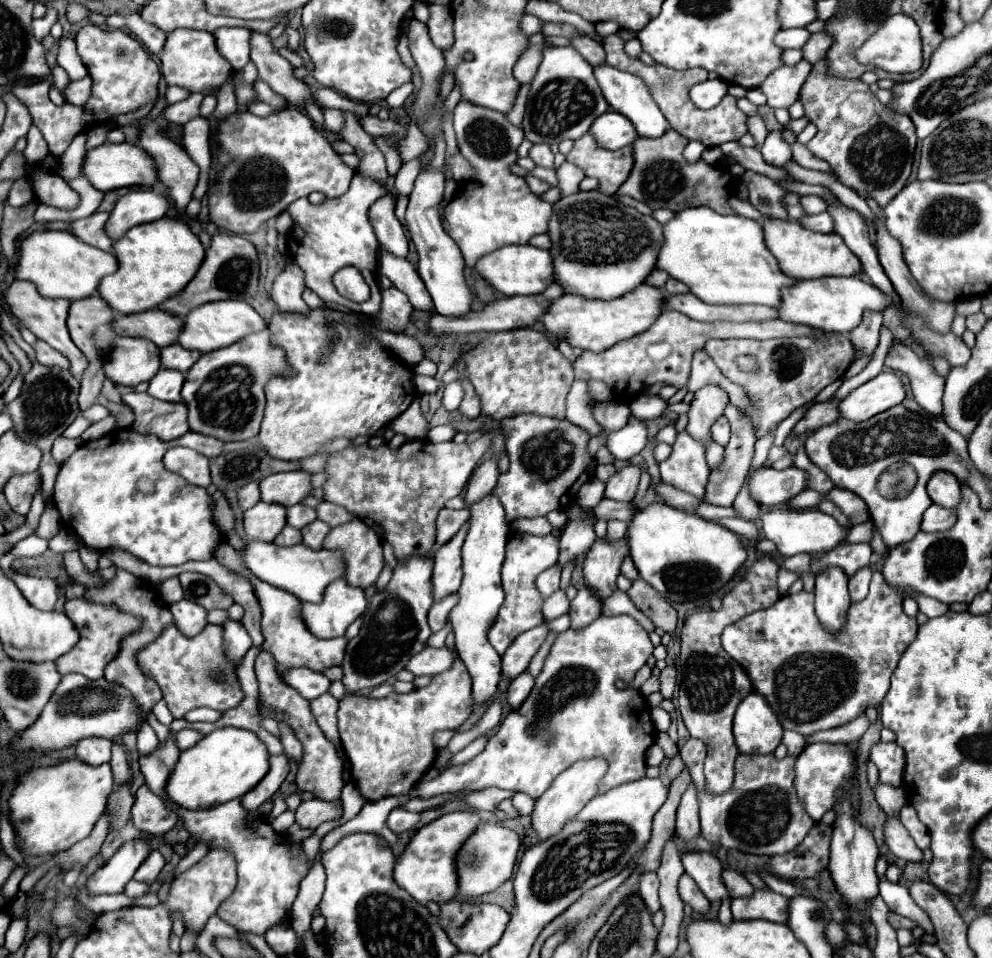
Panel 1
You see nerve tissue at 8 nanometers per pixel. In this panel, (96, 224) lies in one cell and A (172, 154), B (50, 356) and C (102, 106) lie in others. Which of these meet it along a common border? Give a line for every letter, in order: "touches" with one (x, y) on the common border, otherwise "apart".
A: apart
B: apart
C: apart

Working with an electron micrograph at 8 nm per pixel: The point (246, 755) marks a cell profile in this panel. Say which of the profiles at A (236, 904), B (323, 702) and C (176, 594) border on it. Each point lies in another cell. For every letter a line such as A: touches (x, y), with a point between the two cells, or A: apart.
A: touches (209, 807)
B: apart
C: apart

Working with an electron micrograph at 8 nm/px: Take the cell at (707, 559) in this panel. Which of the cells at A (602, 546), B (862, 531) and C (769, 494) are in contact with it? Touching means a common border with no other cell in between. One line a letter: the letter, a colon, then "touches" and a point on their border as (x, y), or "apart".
A: touches (628, 545)
B: apart
C: apart

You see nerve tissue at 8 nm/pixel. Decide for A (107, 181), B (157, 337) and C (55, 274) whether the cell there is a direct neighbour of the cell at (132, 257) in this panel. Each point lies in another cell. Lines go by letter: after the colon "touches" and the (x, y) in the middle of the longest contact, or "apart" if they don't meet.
A: apart
B: touches (136, 312)
C: touches (109, 274)

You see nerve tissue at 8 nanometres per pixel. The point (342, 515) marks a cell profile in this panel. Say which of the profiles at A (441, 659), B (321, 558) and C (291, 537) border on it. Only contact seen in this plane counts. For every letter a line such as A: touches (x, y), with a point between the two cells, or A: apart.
A: apart
B: apart
C: apart

